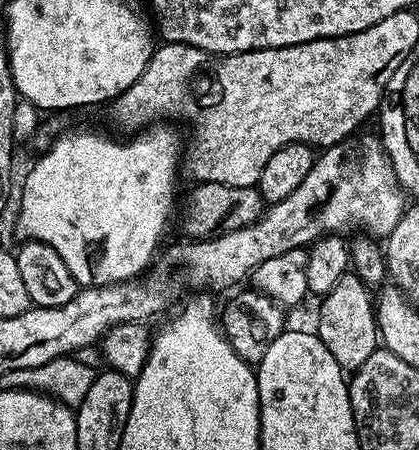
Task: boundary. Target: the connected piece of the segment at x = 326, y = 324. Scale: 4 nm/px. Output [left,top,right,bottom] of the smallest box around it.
[314,272,378,372]

